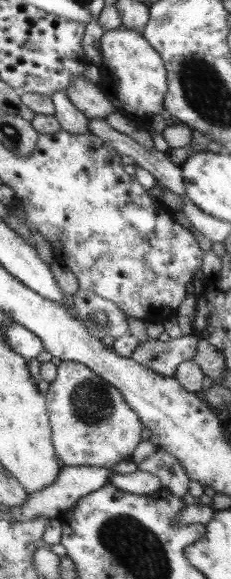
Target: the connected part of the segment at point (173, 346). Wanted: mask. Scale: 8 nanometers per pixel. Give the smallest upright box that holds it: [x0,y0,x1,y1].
[131,334,199,377]

